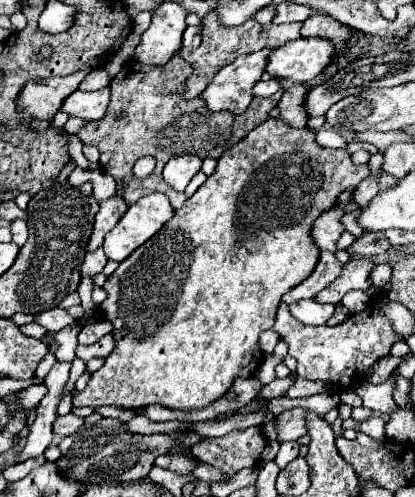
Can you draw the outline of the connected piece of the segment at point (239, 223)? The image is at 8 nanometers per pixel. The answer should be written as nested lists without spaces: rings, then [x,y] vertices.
[[[269,118],[263,124],[259,124],[253,132],[249,132],[235,148],[229,148],[219,160],[215,172],[205,180],[205,184],[181,206],[175,210],[175,216],[151,238],[143,248],[135,250],[119,268],[107,278],[103,288],[107,290],[107,300],[99,306],[99,312],[115,324],[117,334],[117,348],[105,358],[105,364],[91,374],[87,386],[83,392],[77,392],[73,396],[73,408],[79,406],[125,406],[131,410],[137,410],[139,406],[149,404],[163,404],[171,410],[201,410],[215,400],[219,400],[233,384],[237,376],[251,378],[257,368],[263,362],[263,356],[259,352],[259,334],[263,330],[269,330],[275,324],[275,312],[285,292],[289,292],[293,286],[303,282],[315,268],[319,258],[319,248],[311,238],[313,222],[329,208],[337,204],[337,196],[345,190],[355,190],[361,180],[369,176],[367,166],[355,166],[351,162],[351,156],[347,150],[333,150],[323,148],[315,142],[315,132],[309,128],[291,128],[281,118]]]

